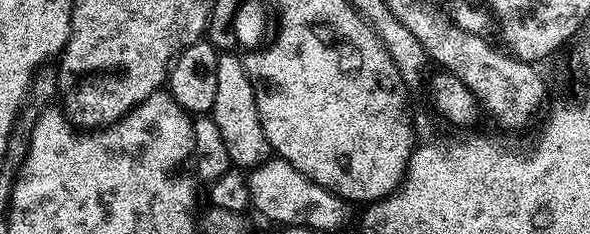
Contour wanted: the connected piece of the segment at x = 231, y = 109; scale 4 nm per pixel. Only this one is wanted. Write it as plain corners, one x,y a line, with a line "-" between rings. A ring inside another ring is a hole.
233,51
222,52
219,56
219,68
215,74
215,103
211,110
211,119
223,135
230,162
236,168
252,171
264,161
270,160
271,150
267,135
263,135
263,123
259,123
259,107
255,103
255,91
251,79
245,70
244,60

